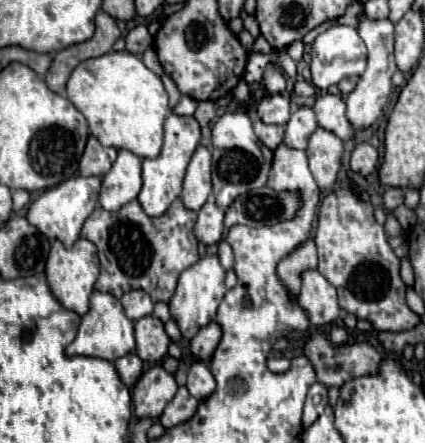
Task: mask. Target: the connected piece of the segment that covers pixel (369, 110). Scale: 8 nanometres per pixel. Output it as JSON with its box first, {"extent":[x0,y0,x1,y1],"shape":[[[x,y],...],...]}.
{"extent":[346,17,396,131],"shape":[[[360,17],[360,31],[358,33],[368,47],[368,67],[362,73],[356,89],[352,93],[348,93],[348,99],[346,99],[346,117],[350,119],[350,125],[356,131],[370,127],[382,115],[382,109],[388,103],[388,97],[390,97],[390,91],[392,91],[392,75],[396,71],[396,63],[394,63],[394,23],[390,23],[388,19],[370,21],[370,19]]]}

